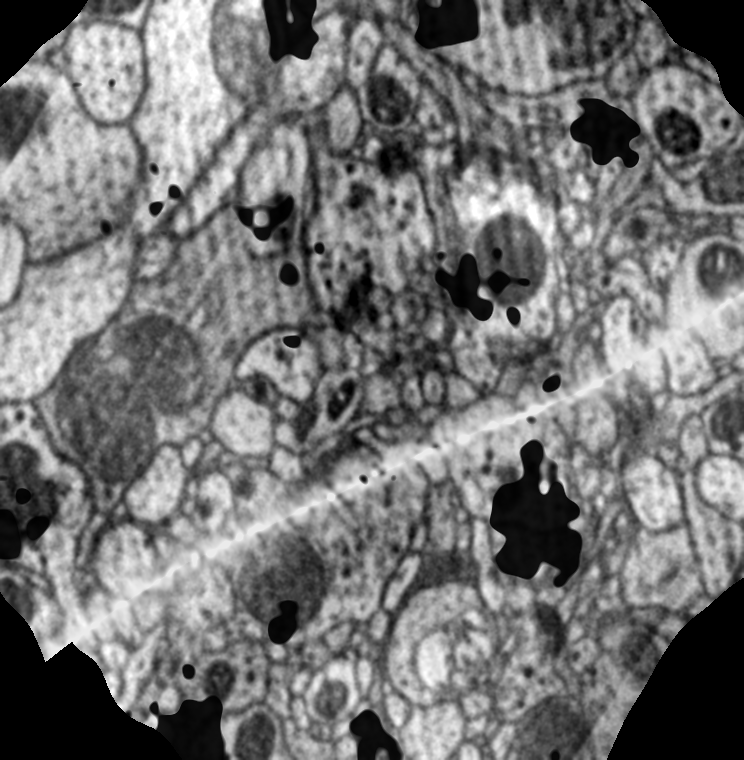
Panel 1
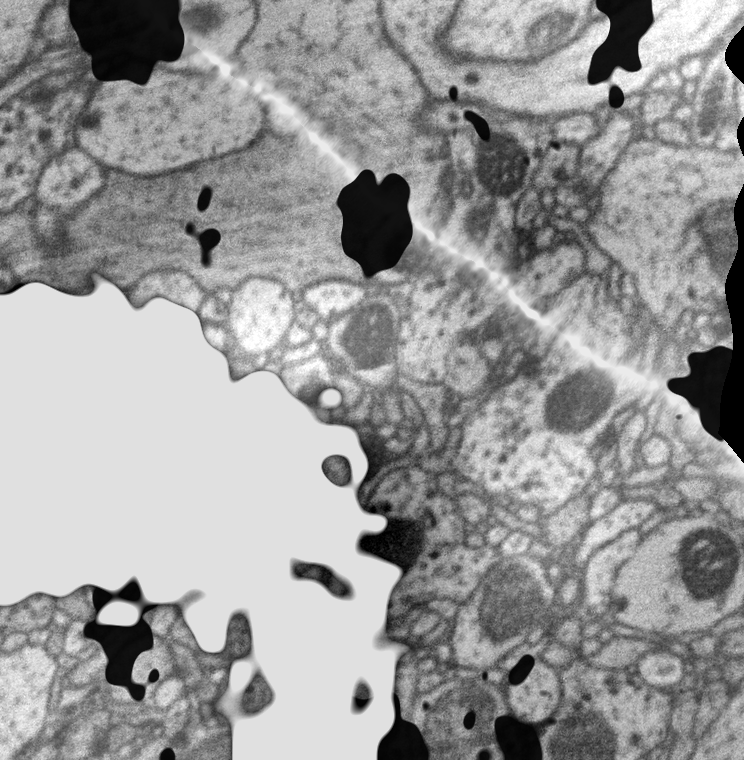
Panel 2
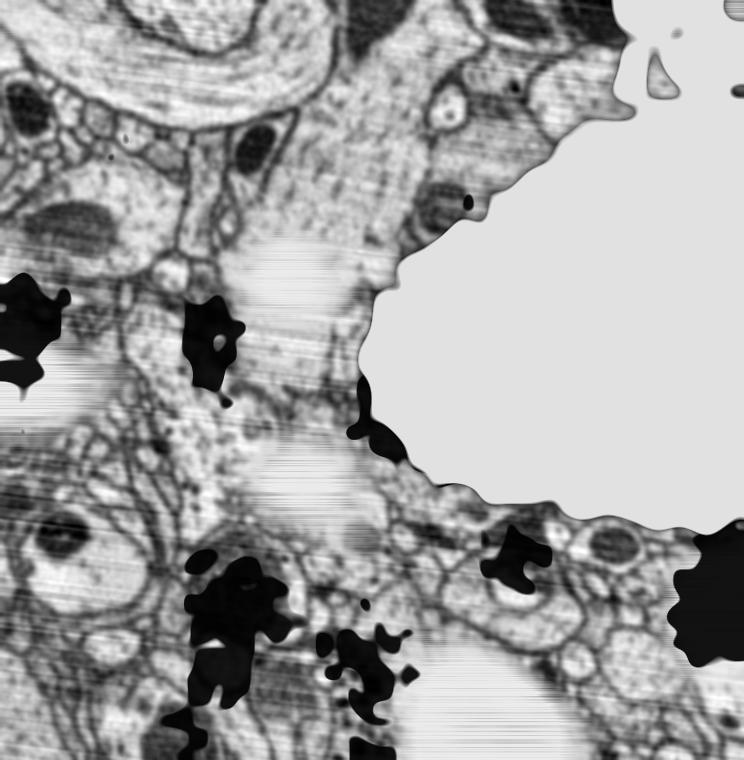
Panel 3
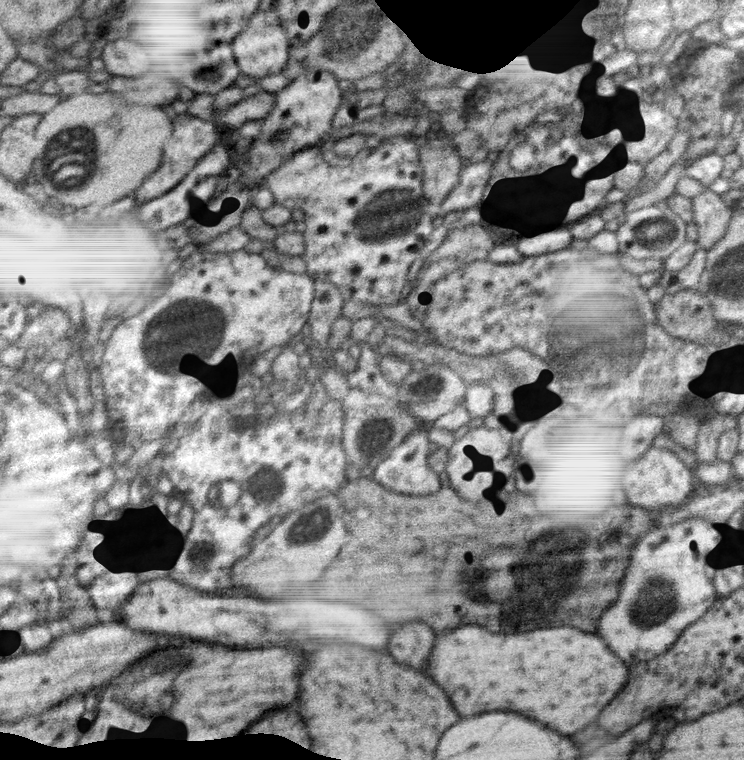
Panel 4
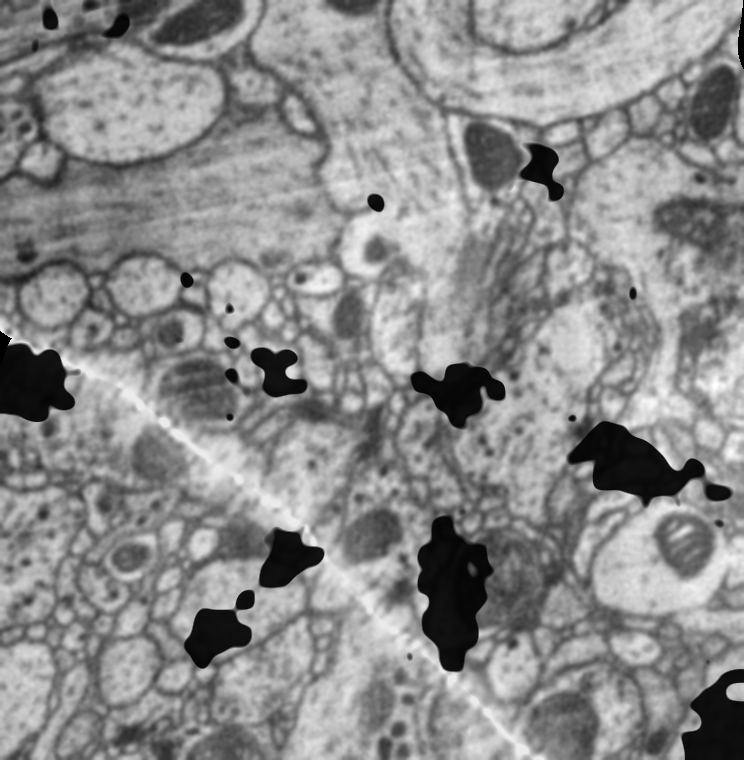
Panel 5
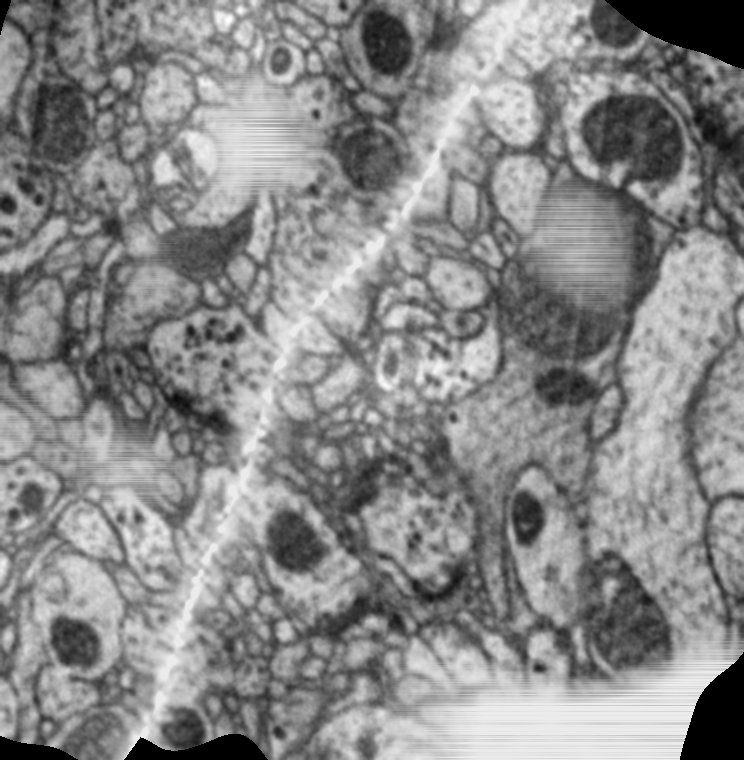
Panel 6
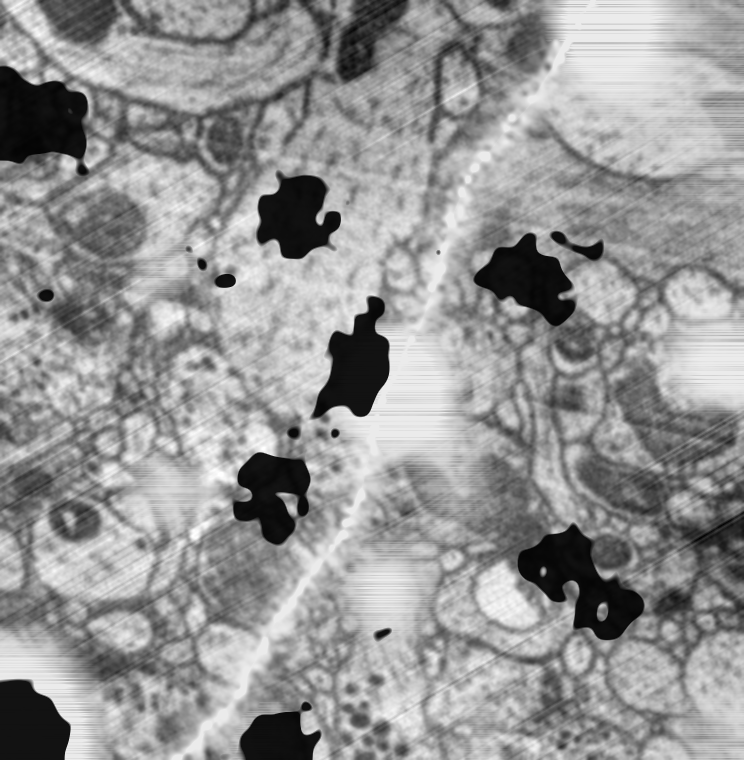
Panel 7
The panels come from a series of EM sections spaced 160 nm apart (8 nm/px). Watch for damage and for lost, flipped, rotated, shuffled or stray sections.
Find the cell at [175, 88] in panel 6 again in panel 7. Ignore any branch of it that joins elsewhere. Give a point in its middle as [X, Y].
[642, 677]

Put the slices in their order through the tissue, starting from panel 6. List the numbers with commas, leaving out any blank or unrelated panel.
6, 1, 4, 2, 5, 3, 7

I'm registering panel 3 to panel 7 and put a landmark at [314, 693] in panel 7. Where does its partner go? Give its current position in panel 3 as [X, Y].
[319, 684]

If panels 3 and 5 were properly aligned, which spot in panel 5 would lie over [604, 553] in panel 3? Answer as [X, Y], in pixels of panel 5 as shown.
[147, 559]

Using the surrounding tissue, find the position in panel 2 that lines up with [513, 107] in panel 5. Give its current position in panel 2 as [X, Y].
[511, 106]

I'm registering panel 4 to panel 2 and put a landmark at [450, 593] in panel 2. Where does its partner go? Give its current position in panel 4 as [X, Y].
[332, 167]

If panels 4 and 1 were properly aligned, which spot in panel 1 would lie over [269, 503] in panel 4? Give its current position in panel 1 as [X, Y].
[323, 229]

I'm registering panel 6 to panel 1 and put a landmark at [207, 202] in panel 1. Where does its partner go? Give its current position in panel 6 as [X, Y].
[595, 472]

